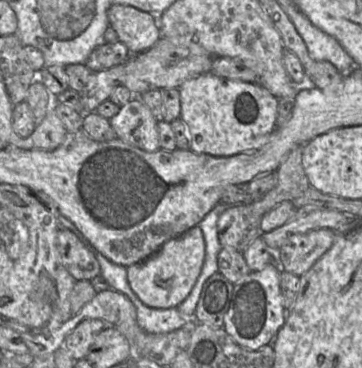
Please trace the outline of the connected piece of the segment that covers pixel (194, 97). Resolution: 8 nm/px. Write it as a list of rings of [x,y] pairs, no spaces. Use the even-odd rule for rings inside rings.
[[[206,73],[186,80],[179,88],[181,115],[190,136],[190,150],[213,157],[234,156],[258,149],[269,139],[276,128],[278,99],[258,83],[225,79]]]

